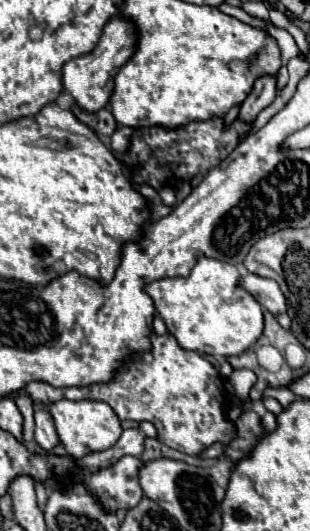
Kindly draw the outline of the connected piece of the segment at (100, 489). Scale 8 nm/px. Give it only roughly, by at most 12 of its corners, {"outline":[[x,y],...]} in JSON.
{"outline":[[123,456],[85,478],[109,508],[133,508],[143,492],[141,460]]}

